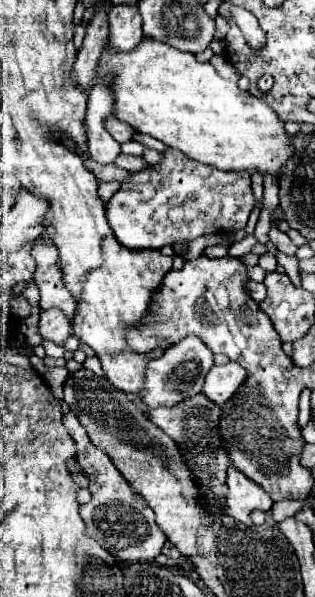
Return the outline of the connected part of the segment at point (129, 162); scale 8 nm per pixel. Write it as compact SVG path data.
M123 153L115 159L115 164L130 172L138 172L139 170L143 170L149 166L144 159L132 155L125 155Z

